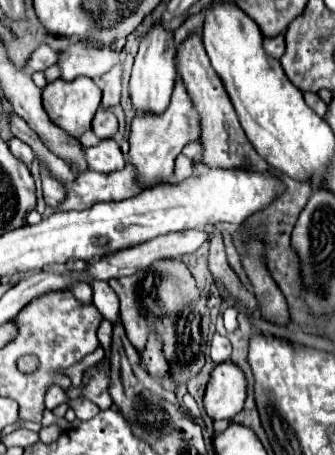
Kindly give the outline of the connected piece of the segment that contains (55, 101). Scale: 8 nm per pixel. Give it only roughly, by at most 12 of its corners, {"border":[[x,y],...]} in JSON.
{"border":[[56,79],[42,91],[48,117],[74,139],[90,129],[100,87]]}

